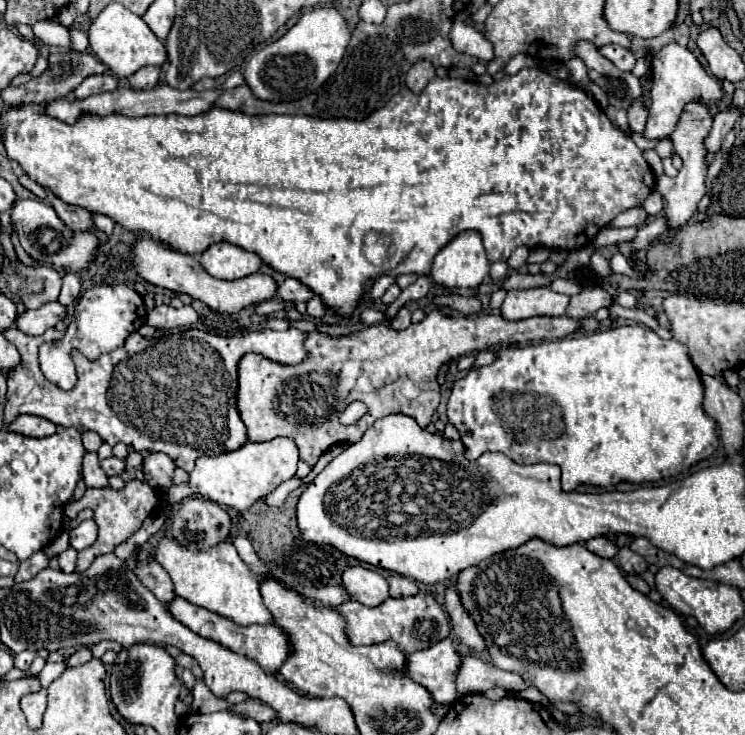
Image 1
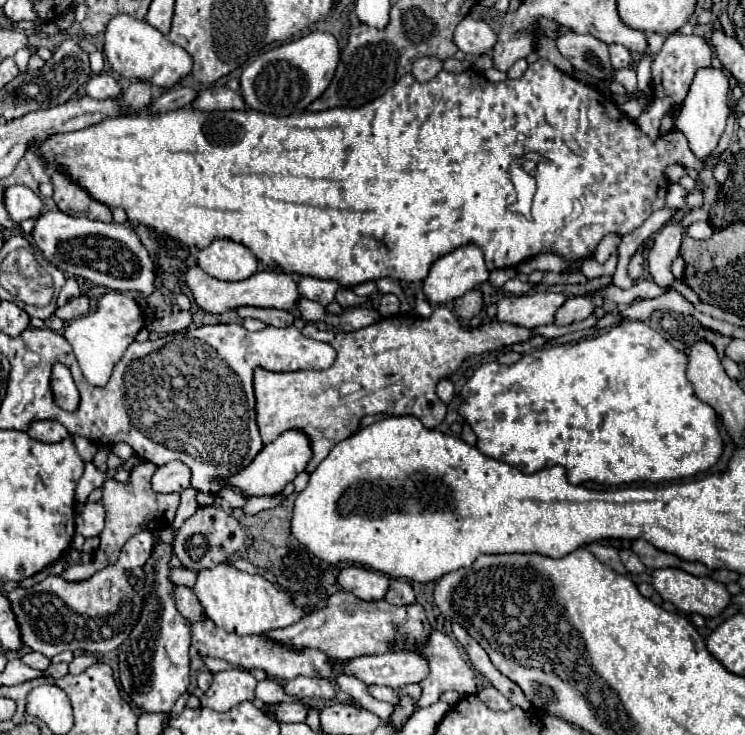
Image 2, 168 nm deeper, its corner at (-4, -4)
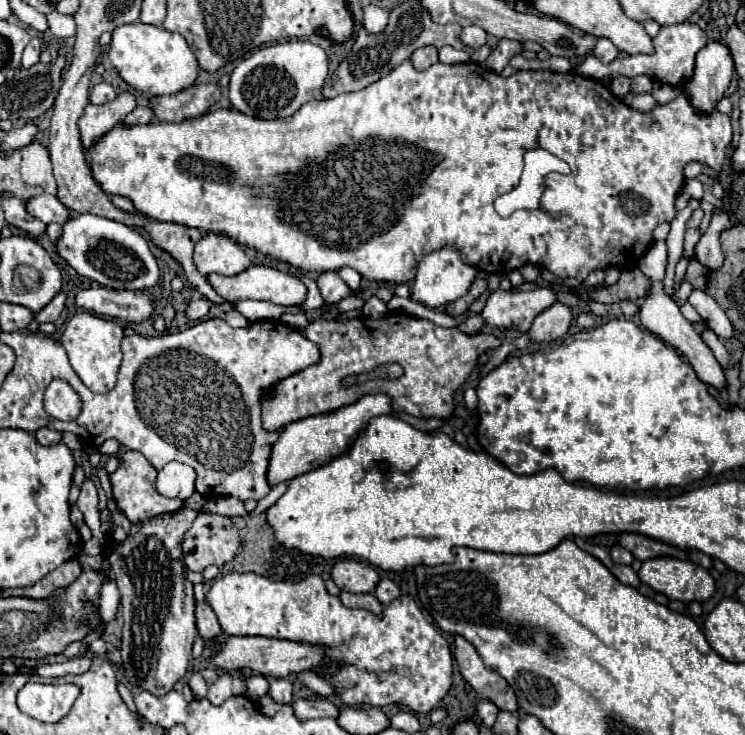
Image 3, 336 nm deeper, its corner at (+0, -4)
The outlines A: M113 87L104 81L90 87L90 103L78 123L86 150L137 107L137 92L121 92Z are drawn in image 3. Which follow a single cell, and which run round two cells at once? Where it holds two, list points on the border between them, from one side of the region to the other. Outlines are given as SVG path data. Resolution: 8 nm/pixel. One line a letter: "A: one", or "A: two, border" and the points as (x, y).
A: two, border (118, 91), (117, 95), (110, 101), (100, 104), (89, 103)

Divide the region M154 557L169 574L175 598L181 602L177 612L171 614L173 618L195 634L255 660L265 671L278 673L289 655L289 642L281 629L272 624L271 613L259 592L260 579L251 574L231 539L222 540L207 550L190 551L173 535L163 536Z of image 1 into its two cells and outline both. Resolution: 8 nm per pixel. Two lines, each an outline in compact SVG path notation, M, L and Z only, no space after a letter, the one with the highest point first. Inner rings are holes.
M173 535L163 536L155 548L154 557L173 581L175 594L184 600L243 626L272 623L271 613L259 592L260 579L251 574L231 539L222 540L207 550L190 551Z
M175 595L175 598L179 598L181 606L177 606L177 612L171 614L173 618L176 618L177 621L187 626L195 634L199 634L199 636L214 642L219 642L221 646L225 646L225 648L229 648L233 652L238 652L238 654L255 660L265 671L278 673L280 666L286 660L287 655L289 655L289 642L281 629L278 629L278 626L274 626L272 623L243 626L234 622L231 618L215 614L215 612L201 608L201 606L195 606L195 604L184 600L180 596Z

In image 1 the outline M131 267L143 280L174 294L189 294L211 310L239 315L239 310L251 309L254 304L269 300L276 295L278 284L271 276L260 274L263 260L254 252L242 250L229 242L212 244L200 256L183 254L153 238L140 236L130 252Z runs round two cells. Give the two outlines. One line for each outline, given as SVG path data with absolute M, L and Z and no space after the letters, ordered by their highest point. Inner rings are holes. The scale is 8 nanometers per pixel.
M140 236L135 241L130 254L131 259L128 261L128 267L137 272L143 280L159 286L161 290L171 294L176 292L189 294L191 298L200 300L202 304L209 306L213 311L239 315L239 310L243 310L243 308L249 310L254 304L269 300L273 295L276 295L278 284L271 276L256 272L256 274L245 276L245 278L230 281L214 278L203 268L198 256L177 252L163 242L150 237Z
M224 241L209 246L198 260L210 276L228 281L256 274L264 263L254 252Z

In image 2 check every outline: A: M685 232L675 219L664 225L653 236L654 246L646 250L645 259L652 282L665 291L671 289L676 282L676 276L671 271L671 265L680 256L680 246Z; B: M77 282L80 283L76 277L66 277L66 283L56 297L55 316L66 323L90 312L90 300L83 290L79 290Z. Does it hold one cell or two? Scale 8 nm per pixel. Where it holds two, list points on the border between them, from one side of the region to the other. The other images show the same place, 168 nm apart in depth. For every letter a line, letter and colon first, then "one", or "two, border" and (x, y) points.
A: one
B: two, border (83, 294), (72, 297), (64, 304), (56, 307)

